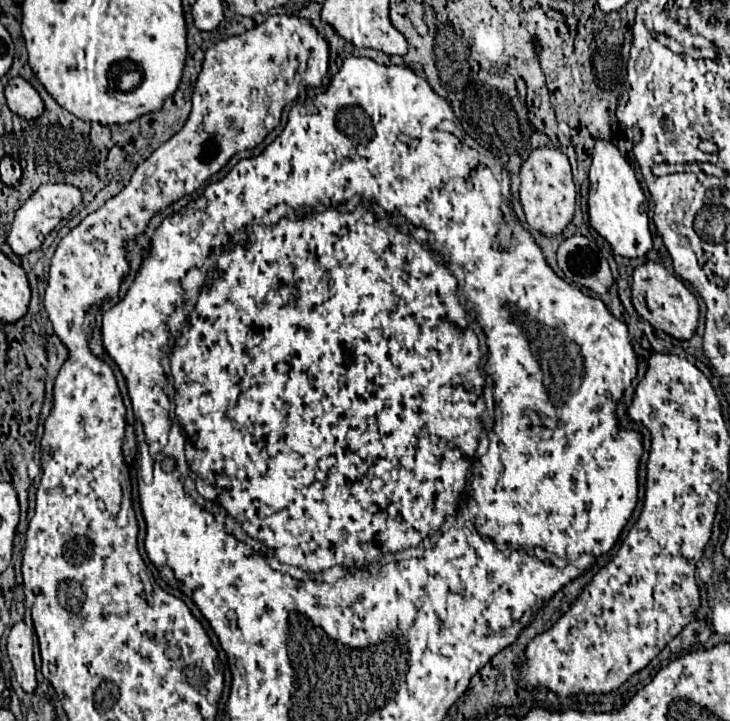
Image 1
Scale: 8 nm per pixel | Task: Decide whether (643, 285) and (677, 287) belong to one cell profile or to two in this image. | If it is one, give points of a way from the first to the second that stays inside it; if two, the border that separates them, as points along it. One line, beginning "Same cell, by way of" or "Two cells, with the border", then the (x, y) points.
Same cell, by way of (660, 287)

